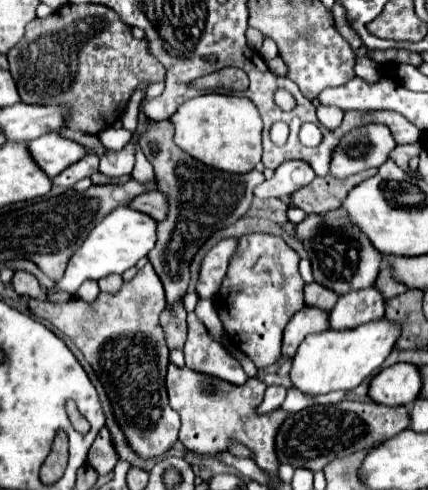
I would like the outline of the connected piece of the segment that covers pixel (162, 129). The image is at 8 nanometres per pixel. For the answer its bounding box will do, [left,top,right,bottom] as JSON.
[140,121,264,305]

